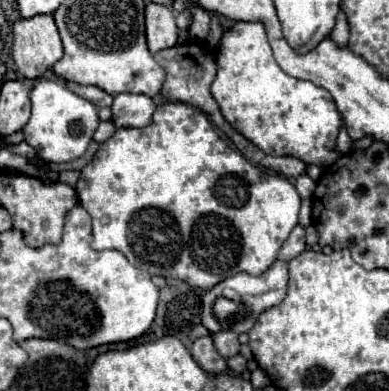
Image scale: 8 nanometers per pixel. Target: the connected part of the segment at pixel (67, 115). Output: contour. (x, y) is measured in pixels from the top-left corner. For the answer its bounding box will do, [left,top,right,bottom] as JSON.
[22,79,100,163]

